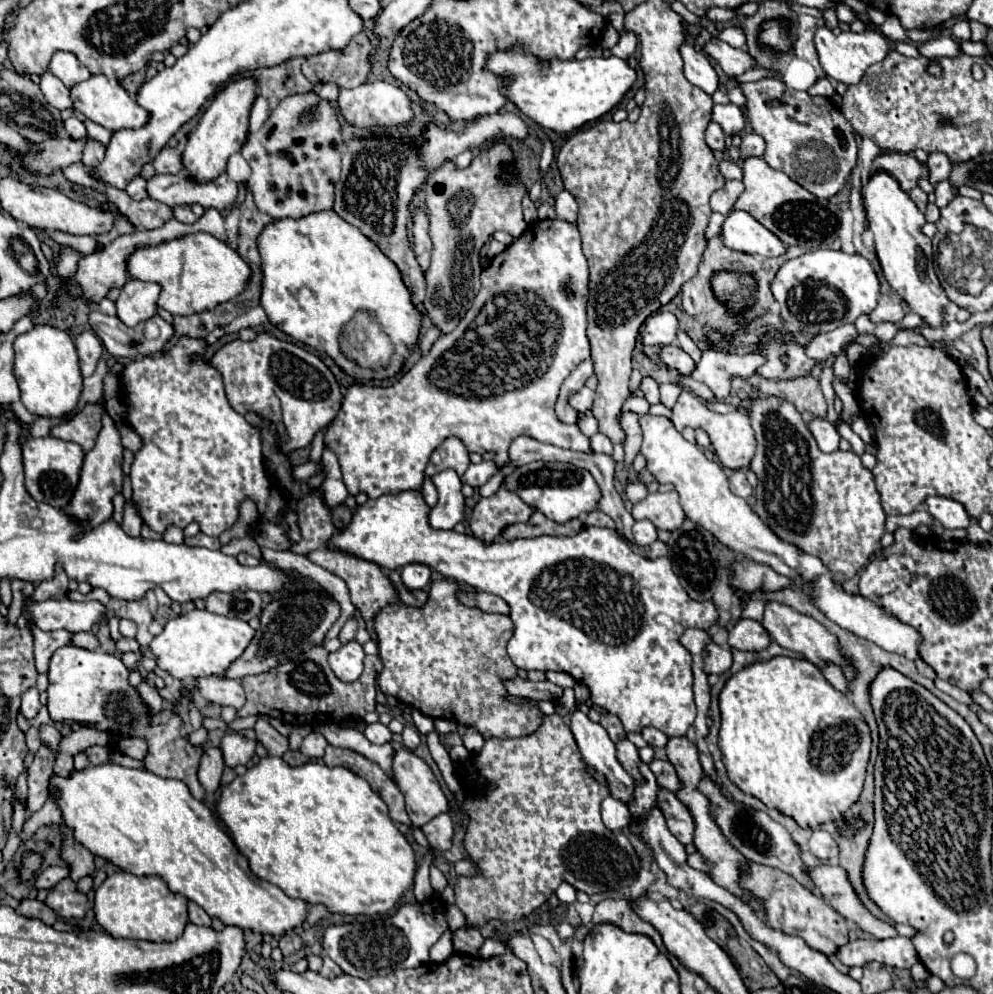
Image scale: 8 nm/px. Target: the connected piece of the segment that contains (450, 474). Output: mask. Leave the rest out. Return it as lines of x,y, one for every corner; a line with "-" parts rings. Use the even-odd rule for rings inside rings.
443,470
433,476
433,484
439,492
439,502
429,512
429,524
435,530
453,530
463,520
463,494
461,478
453,470

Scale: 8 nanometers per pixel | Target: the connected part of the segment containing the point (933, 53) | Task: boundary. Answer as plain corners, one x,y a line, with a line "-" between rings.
939,36
939,38
933,38
929,42
917,44
917,50
919,50
921,56
927,56
927,58
941,58
941,56
961,54
957,42
953,42
953,38
947,38
947,36

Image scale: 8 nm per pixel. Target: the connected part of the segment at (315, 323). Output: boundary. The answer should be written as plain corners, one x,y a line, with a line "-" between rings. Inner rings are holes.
333,210
315,212
301,220
283,218
267,226
259,236
259,254
263,268
261,306
279,330
297,342
327,352
335,364
355,380
389,378
401,370
417,346
421,312
411,302
411,292
403,284
395,262
361,234
359,228
345,222
-
359,310
375,314
395,346
393,362
385,370
363,370
339,350
341,326

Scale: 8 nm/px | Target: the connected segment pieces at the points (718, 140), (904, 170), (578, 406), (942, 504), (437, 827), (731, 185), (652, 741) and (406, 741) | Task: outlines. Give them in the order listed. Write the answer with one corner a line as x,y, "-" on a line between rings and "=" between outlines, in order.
711,122
705,130
705,140
707,140
707,146
713,150
713,152
723,152
725,150
725,134
721,130
719,124
=
883,152
883,154
879,154
873,160
873,166
871,166
869,174
875,174
875,172
891,174
905,192
915,188
917,180
921,176
923,178
929,176
927,166
919,164
913,154
901,154
901,152
=
583,388
583,390
579,390
579,392
571,398
571,406
573,406
577,412
587,412
587,410
591,410
591,406
593,406
593,398
595,398
595,392
589,390
589,388
=
927,496
925,504
927,512
945,528
967,528
971,522
969,514
955,500
943,496
=
439,814
437,818
433,818
425,826
421,826
421,830
427,836
429,844
437,852
445,852
451,848
451,844
453,844
453,822
451,822
449,814
=
739,180
725,182
725,186
721,190
711,194
711,210
721,212
721,214
729,214
741,192
743,192
743,182
739,182
=
653,726
643,728
643,730
641,730
641,736
645,738
645,742
647,742
649,746
659,746
659,748
663,748
663,746
667,744
667,736
665,736
661,730
653,728
=
405,728
403,730
403,746
405,748
415,750
419,746
419,742
421,742
421,736
419,736
417,730
413,730
413,728

